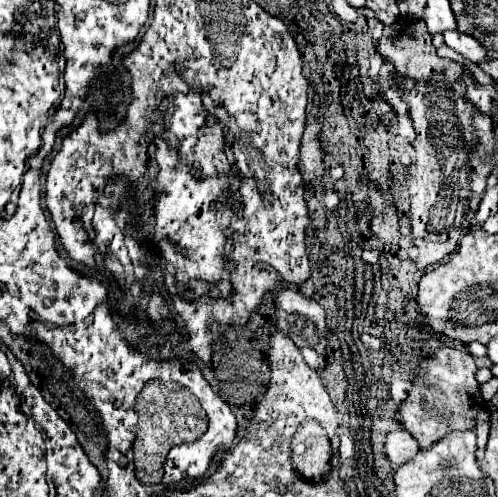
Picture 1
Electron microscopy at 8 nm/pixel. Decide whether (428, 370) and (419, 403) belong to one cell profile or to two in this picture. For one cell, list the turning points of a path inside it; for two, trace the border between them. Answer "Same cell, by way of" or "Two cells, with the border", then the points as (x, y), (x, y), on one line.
Same cell, by way of (420, 385)

